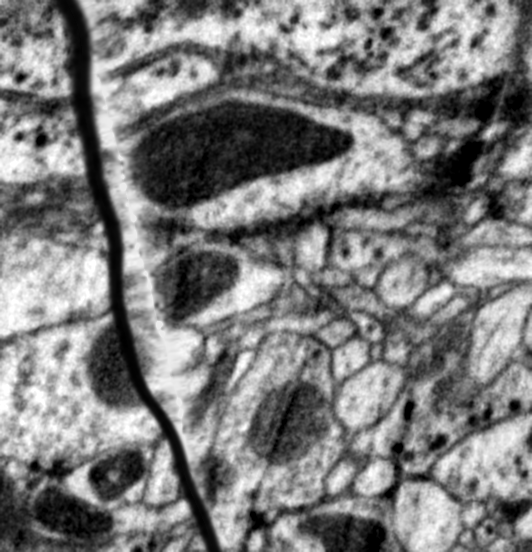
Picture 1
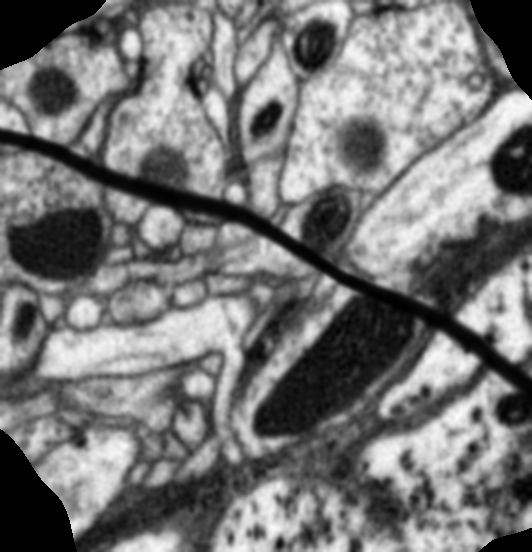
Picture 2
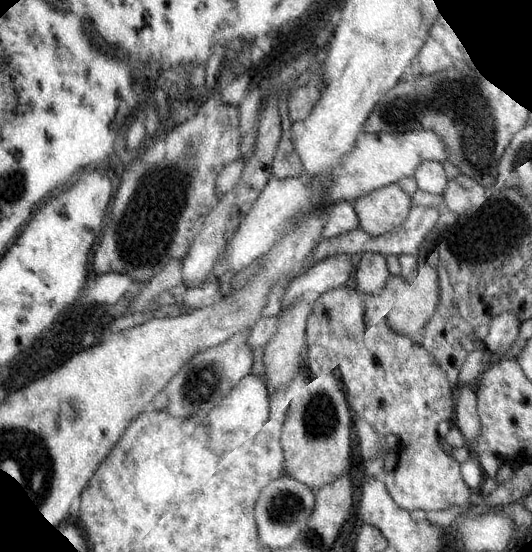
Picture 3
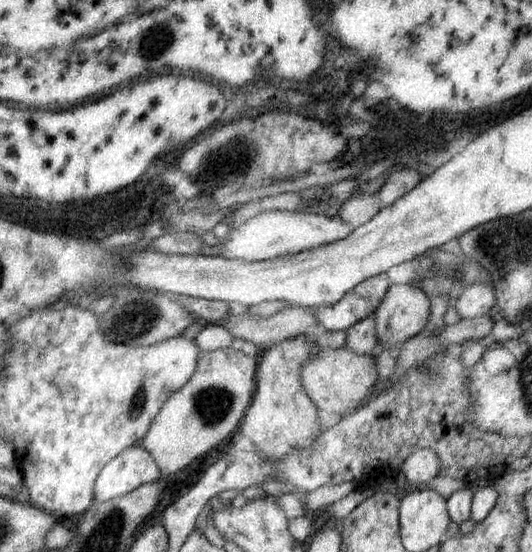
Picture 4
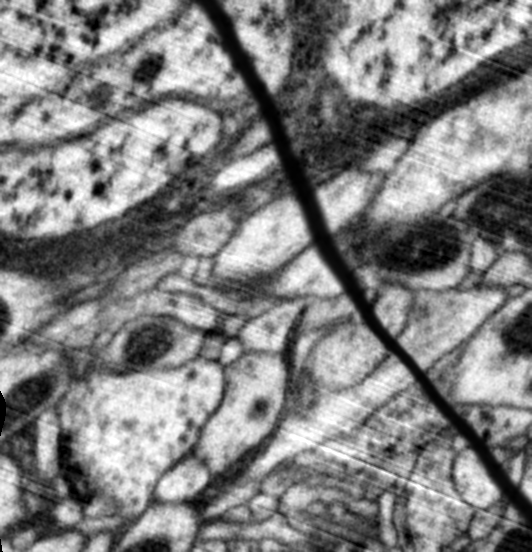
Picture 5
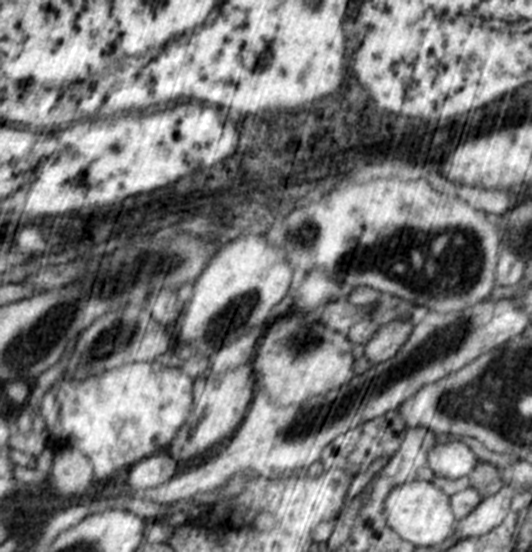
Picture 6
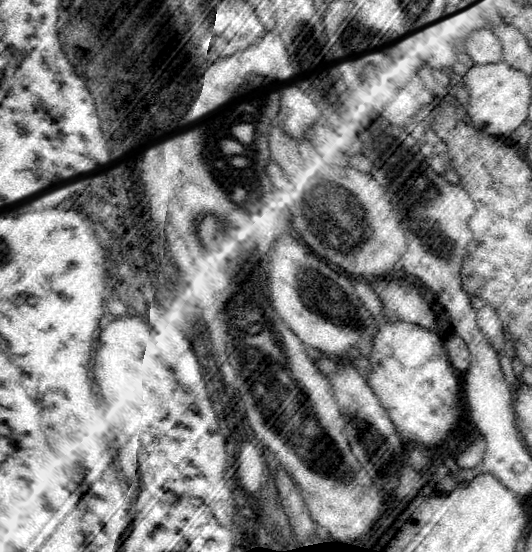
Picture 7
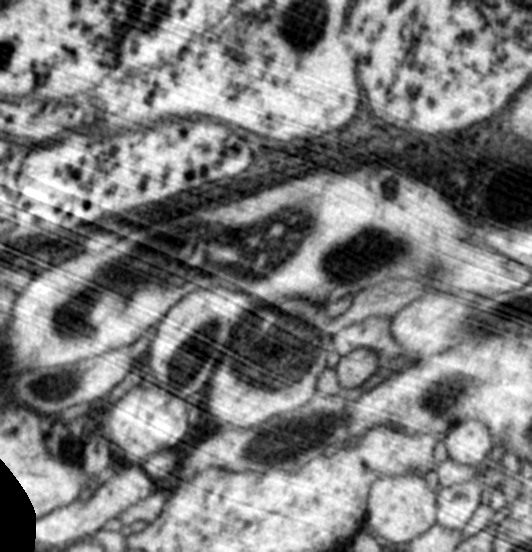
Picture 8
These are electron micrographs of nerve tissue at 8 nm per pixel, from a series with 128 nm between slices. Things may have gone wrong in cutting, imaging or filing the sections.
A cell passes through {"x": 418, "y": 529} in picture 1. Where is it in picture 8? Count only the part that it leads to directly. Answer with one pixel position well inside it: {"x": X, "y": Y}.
{"x": 396, "y": 510}

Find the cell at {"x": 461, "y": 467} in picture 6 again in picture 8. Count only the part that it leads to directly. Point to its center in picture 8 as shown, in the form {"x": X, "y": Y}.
{"x": 467, "y": 444}

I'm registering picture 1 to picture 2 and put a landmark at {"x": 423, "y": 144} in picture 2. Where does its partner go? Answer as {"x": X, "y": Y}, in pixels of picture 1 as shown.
{"x": 74, "y": 333}

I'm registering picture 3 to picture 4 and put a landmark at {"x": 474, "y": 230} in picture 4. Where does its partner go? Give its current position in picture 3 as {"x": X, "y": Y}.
{"x": 382, "y": 110}

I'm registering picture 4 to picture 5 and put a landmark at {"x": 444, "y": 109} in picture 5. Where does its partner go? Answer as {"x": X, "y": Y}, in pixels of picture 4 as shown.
{"x": 482, "y": 132}

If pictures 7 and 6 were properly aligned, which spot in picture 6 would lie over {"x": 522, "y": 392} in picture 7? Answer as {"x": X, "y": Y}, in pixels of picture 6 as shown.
{"x": 121, "y": 528}

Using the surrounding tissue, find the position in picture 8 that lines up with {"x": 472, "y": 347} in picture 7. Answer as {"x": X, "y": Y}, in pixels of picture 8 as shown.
{"x": 162, "y": 482}

